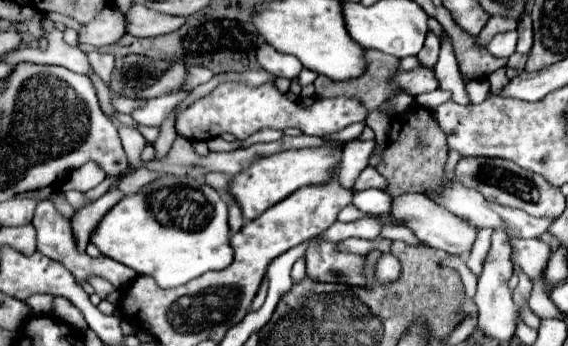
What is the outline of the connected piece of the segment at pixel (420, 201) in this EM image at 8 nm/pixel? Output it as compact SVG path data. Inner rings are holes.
M404 193L400 197L394 197L392 215L396 219L402 219L402 223L406 223L406 227L412 227L412 231L416 233L416 237L422 243L426 243L434 249L442 249L442 251L452 253L452 255L470 253L470 249L476 241L476 235L478 235L478 227L474 227L468 221L452 215L450 211L446 211L438 203L426 199L426 195L418 195L418 193Z

